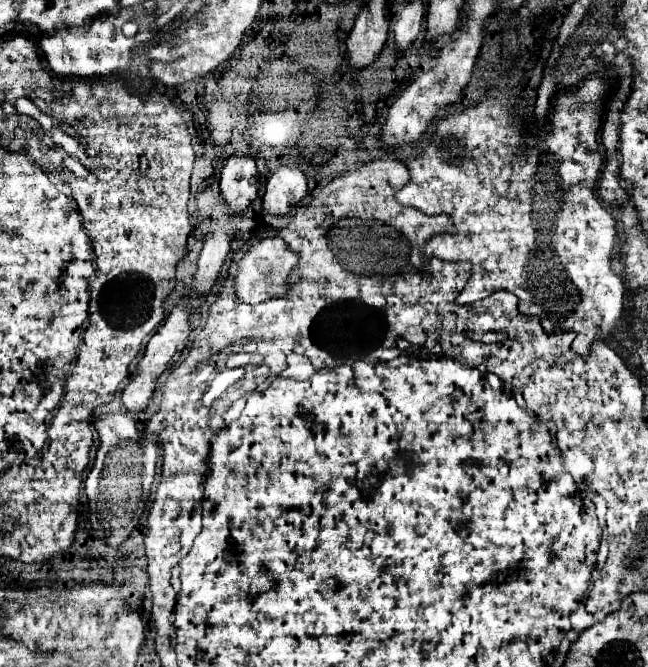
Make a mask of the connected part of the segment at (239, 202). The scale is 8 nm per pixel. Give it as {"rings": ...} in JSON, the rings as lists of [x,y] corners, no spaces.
{"rings":[[[234,156],[228,158],[222,168],[220,178],[220,196],[224,198],[228,212],[240,216],[254,202],[260,190],[260,174],[256,170],[254,158]]]}

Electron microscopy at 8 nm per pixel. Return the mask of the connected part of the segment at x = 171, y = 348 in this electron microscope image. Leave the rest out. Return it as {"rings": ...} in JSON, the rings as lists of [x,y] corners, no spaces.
{"rings":[[[182,298],[182,300],[176,304],[176,308],[170,312],[170,316],[166,318],[164,326],[158,328],[158,332],[150,338],[150,342],[148,342],[148,346],[146,346],[146,352],[144,352],[140,364],[138,364],[136,376],[124,386],[124,390],[122,390],[122,404],[124,404],[124,408],[126,408],[128,412],[142,412],[142,410],[148,408],[148,404],[150,404],[150,400],[152,400],[152,394],[154,394],[154,390],[156,390],[156,380],[158,380],[158,376],[160,376],[166,368],[170,368],[170,366],[182,356],[182,352],[184,352],[184,348],[186,348],[184,342],[186,342],[186,338],[188,338],[188,334],[190,334],[186,304],[188,304],[188,298]]]}

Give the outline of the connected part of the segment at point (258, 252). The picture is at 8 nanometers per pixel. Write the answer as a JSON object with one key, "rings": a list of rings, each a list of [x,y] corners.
{"rings":[[[266,238],[262,242],[258,242],[240,260],[240,270],[236,272],[236,280],[234,280],[236,296],[248,304],[260,304],[264,300],[282,296],[288,288],[286,280],[288,280],[292,268],[296,266],[296,262],[298,262],[296,252],[288,250],[288,246],[282,238]]]}

